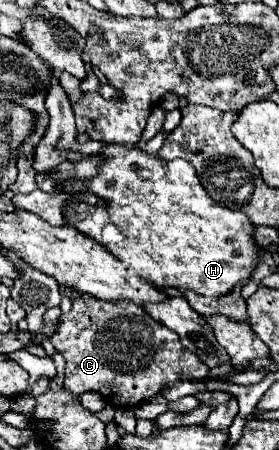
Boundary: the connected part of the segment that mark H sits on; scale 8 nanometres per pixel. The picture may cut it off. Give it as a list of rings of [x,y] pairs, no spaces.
[[[106,144],[100,154],[104,156],[104,166],[98,174],[88,182],[68,180],[64,184],[64,192],[94,192],[104,198],[108,208],[84,202],[66,206],[66,218],[72,226],[106,246],[126,264],[126,268],[134,270],[144,282],[154,286],[194,290],[212,300],[220,300],[236,286],[242,286],[244,280],[252,278],[258,268],[258,258],[262,258],[262,248],[254,240],[254,226],[250,224],[250,218],[242,216],[242,212],[216,204],[202,188],[190,162],[180,158],[164,162],[140,148],[128,148],[122,144]]]

